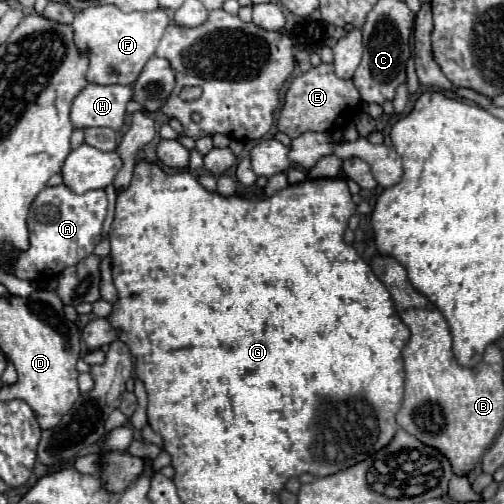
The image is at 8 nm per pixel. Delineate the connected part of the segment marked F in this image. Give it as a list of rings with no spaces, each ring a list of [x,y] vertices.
[[[97,5],[77,11],[73,21],[75,43],[81,49],[91,49],[91,65],[87,71],[87,81],[101,85],[133,83],[139,77],[145,63],[149,61],[149,57],[155,55],[155,49],[167,25],[169,17],[163,9],[123,13],[113,5]]]

